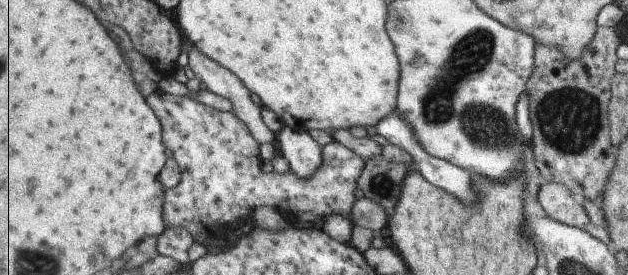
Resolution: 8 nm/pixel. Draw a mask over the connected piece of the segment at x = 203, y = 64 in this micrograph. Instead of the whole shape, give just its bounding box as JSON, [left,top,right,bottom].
[188,46,278,145]

